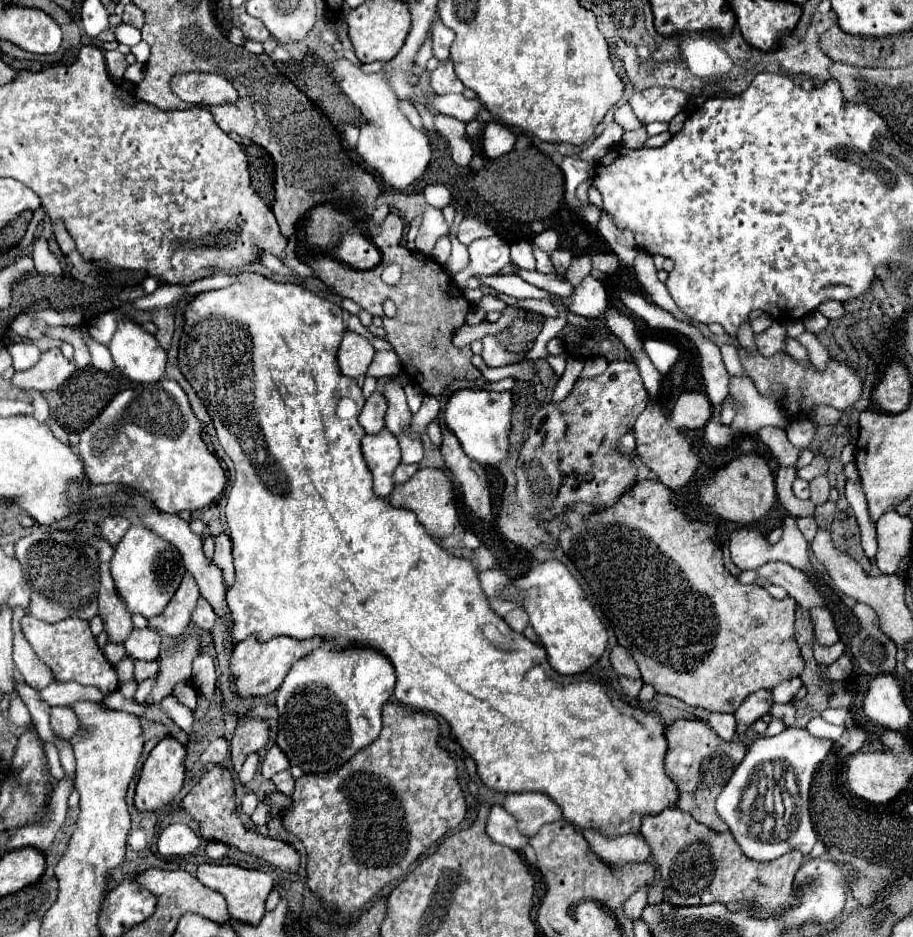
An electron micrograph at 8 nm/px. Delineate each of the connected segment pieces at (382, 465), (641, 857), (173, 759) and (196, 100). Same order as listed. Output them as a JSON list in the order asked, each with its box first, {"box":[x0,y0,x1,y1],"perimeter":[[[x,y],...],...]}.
[{"box":[363,429,401,497],"perimeter":[[[383,429],[377,435],[365,435],[363,441],[363,457],[373,475],[373,491],[379,497],[387,497],[393,489],[391,473],[401,461],[401,451],[397,445],[397,437]]]},{"box":[583,831,651,867],"perimeter":[[[585,831],[583,837],[591,843],[591,849],[609,865],[621,867],[623,863],[629,861],[647,861],[651,857],[651,847],[647,841],[635,835],[621,835],[615,839],[607,839],[601,833],[595,831]]]},{"box":[135,737,187,811],"perimeter":[[[165,737],[153,747],[141,769],[141,777],[135,789],[137,811],[159,811],[175,799],[175,795],[183,789],[183,781],[185,781],[185,757],[187,757],[187,749],[173,737]]]},{"box":[173,73,239,105],"perimeter":[[[187,73],[173,77],[173,91],[193,105],[227,105],[239,101],[237,89],[221,75],[211,73]]]}]

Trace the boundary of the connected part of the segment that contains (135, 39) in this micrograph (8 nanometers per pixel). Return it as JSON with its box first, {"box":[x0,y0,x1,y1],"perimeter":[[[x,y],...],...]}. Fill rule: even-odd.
{"box":[113,25,142,47],"perimeter":[[[119,25],[113,29],[115,37],[117,37],[118,43],[125,43],[129,47],[135,46],[135,43],[139,43],[142,40],[141,30],[131,25]]]}

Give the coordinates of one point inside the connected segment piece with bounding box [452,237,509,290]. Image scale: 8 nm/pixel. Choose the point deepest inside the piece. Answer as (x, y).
(488, 255)

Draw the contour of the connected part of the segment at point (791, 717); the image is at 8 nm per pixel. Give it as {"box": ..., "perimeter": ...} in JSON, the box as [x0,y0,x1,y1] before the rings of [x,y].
{"box":[771,703,795,727],"perimeter":[[[783,703],[773,705],[771,715],[773,715],[773,717],[781,717],[781,719],[785,719],[787,727],[791,727],[793,721],[795,721],[795,709],[793,709],[793,705],[789,705],[789,703],[785,703],[785,705],[783,705]]]}

